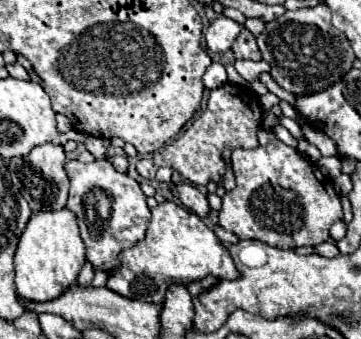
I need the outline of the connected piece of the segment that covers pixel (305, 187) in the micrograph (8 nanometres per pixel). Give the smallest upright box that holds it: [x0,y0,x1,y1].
[219,140,341,248]

